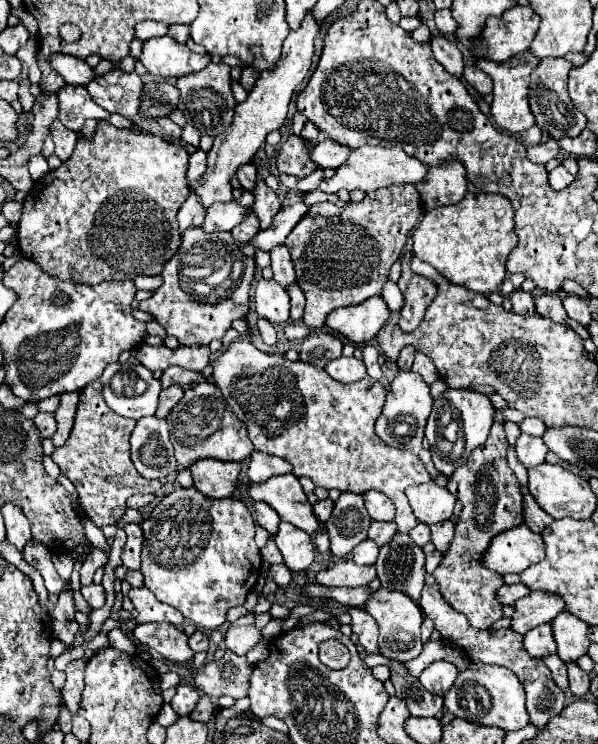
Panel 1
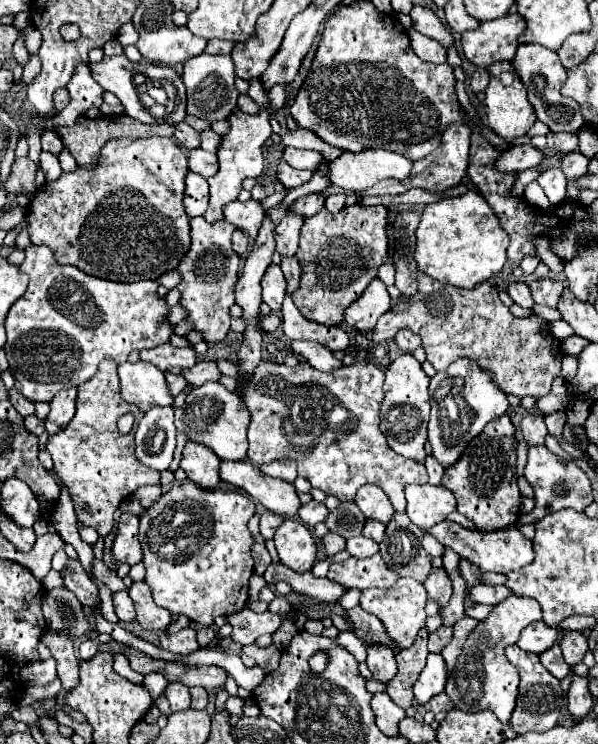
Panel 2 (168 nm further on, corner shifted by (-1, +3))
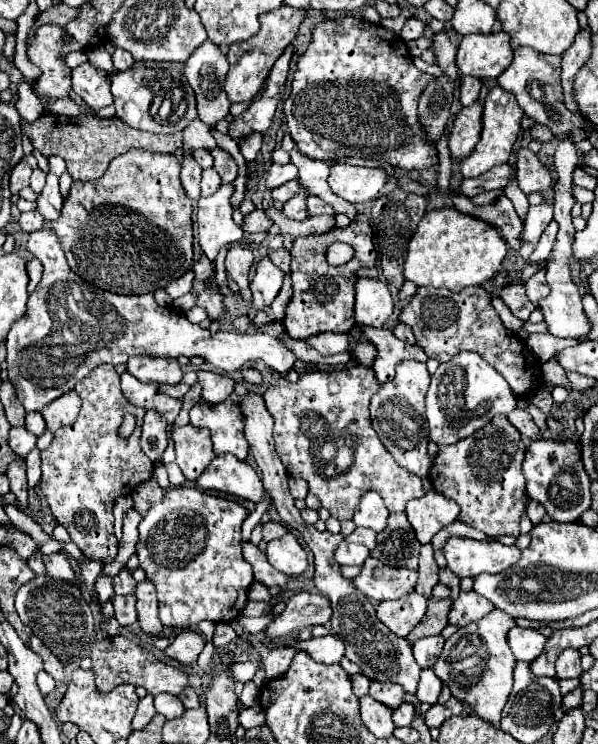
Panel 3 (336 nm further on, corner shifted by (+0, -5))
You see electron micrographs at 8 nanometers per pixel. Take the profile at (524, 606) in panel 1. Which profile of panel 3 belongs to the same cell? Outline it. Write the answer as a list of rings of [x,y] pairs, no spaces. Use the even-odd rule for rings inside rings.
[[[492,611],[480,621],[460,627],[444,641],[444,649],[432,667],[436,677],[450,687],[452,697],[470,703],[480,719],[494,723],[496,727],[500,725],[500,715],[512,689],[512,671],[516,665],[516,659],[506,643],[510,627],[514,627],[514,619],[500,611]]]

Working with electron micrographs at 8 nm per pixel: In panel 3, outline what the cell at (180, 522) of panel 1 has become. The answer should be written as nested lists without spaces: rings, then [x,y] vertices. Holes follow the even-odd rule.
[[[174,487],[172,491],[166,491],[160,503],[148,509],[140,523],[140,541],[136,545],[136,553],[140,557],[140,567],[146,571],[146,577],[156,585],[162,625],[184,629],[196,627],[202,619],[226,623],[240,615],[246,605],[248,585],[254,579],[252,567],[240,553],[240,527],[246,517],[248,511],[240,503],[212,497],[198,491],[196,487]]]

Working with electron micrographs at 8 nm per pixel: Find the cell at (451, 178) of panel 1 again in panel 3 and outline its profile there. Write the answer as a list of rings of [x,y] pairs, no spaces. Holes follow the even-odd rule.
[[[474,101],[472,105],[464,107],[458,113],[448,141],[454,161],[460,161],[462,157],[470,155],[472,149],[476,147],[480,139],[480,129],[482,129],[482,111],[484,111],[482,103]]]

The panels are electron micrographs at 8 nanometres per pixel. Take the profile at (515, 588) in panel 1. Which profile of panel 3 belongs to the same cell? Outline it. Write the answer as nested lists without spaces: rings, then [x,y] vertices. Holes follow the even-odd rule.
[[[462,591],[458,595],[458,599],[452,603],[452,609],[448,613],[448,625],[464,627],[464,625],[488,615],[490,611],[492,611],[492,605],[488,605],[488,601],[484,601],[484,597],[476,597],[476,593]]]

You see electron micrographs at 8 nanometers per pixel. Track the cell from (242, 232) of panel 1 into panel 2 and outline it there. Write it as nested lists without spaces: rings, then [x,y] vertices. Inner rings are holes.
[[[235,229],[235,233],[233,233],[233,249],[235,249],[239,255],[245,255],[245,253],[247,253],[247,247],[249,247],[247,235],[245,235],[241,229]]]

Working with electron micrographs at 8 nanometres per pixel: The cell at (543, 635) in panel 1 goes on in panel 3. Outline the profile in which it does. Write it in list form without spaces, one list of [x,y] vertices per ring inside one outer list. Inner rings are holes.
[[[512,627],[508,631],[508,645],[518,661],[534,661],[540,651],[544,649],[546,637],[540,635],[536,629],[522,629],[522,627]]]

